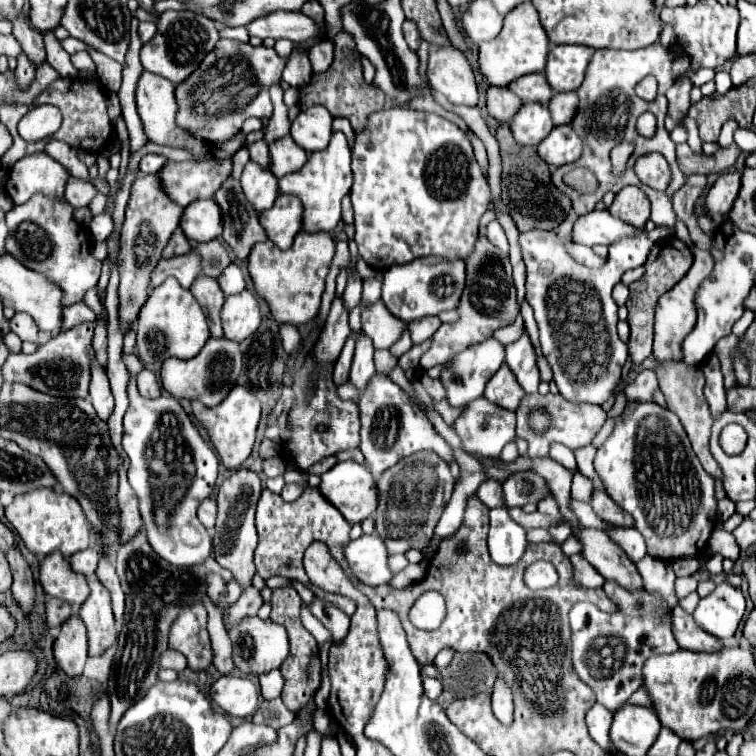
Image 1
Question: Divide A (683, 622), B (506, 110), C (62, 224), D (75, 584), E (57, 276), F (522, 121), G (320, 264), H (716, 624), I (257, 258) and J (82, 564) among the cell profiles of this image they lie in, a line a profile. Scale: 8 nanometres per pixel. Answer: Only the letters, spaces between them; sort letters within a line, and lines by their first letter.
A
B
C E
D
F
G I
H
J

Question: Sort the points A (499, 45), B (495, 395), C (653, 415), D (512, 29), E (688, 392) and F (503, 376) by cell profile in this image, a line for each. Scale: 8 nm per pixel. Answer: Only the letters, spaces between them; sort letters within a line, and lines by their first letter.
A D
B F
C
E

